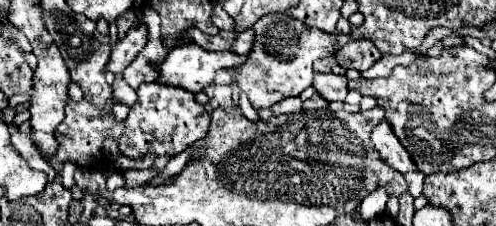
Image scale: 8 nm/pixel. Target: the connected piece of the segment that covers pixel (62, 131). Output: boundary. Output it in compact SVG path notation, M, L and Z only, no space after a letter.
M68 100L66 118L60 122L60 125L56 129L56 139L60 143L60 148L58 148L58 152L48 160L48 164L50 164L54 170L62 170L62 164L68 162L68 160L80 168L95 166L104 159L101 158L104 155L100 155L103 154L102 140L108 138L108 136L118 138L118 132L122 132L122 126L120 126L120 122L114 120L114 116L112 116L110 112L104 114L100 108L94 108L88 100L80 100L80 102Z

